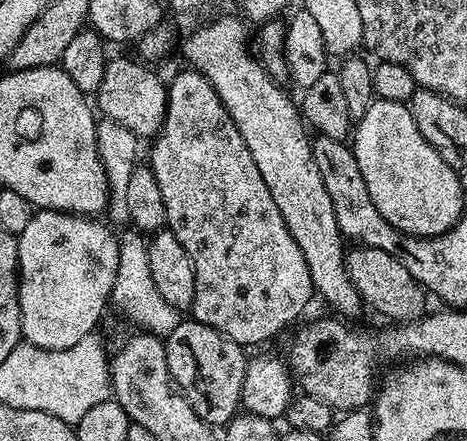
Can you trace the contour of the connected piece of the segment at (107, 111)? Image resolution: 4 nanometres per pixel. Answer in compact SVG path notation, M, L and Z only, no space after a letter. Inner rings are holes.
M110 58L103 69L103 79L95 92L95 107L104 118L119 121L138 137L156 136L165 120L166 84L144 62ZM97 99L97 103L96 103ZM101 110L101 111L100 111Z

